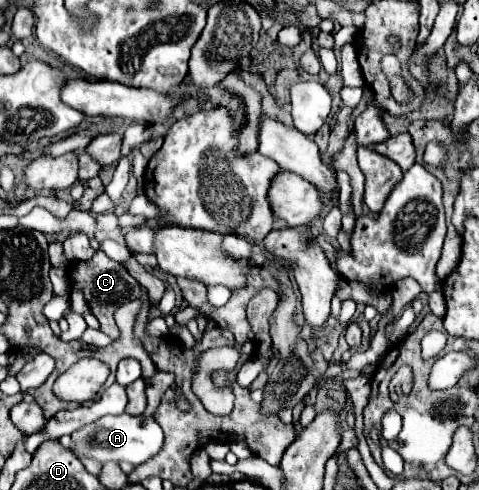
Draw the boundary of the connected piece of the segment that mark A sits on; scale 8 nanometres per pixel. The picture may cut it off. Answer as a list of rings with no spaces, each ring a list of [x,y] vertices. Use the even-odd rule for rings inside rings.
[[[121,413],[121,415],[105,415],[97,421],[93,421],[91,425],[85,425],[81,429],[77,429],[75,433],[71,433],[73,439],[73,455],[87,457],[87,459],[95,459],[97,463],[105,463],[105,461],[127,461],[131,465],[141,465],[145,463],[149,457],[153,457],[161,445],[163,445],[163,431],[157,425],[157,421],[153,417],[133,417],[129,413]]]

